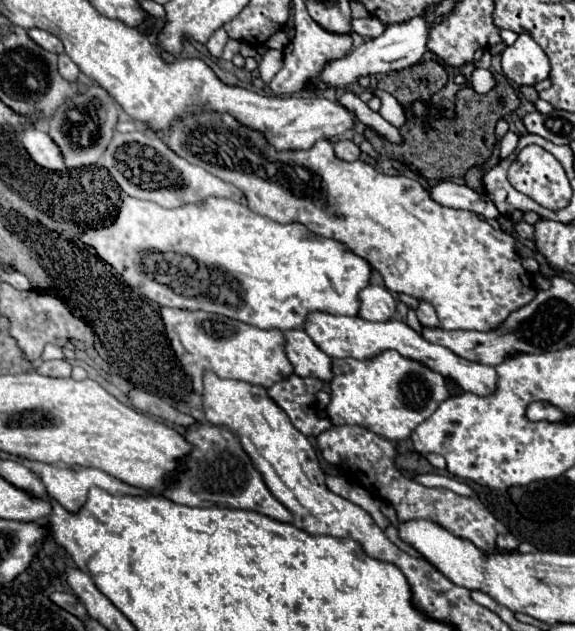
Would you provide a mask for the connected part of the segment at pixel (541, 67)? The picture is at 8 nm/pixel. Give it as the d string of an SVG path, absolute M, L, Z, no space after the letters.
M524 33L502 51L502 73L516 85L536 85L548 77L550 63L542 47Z

